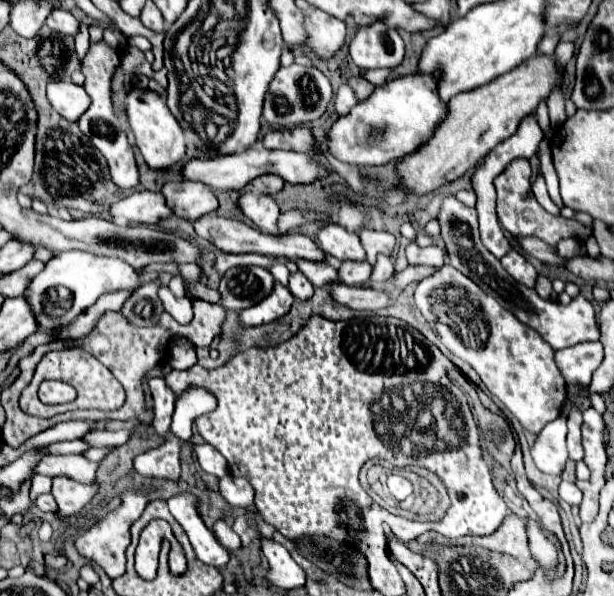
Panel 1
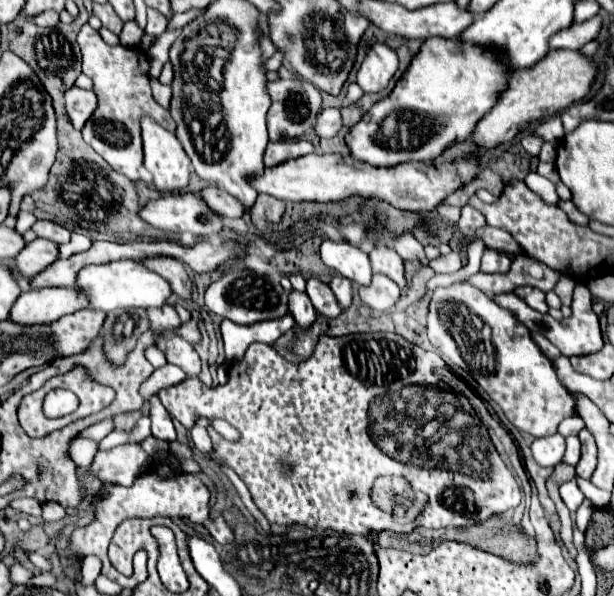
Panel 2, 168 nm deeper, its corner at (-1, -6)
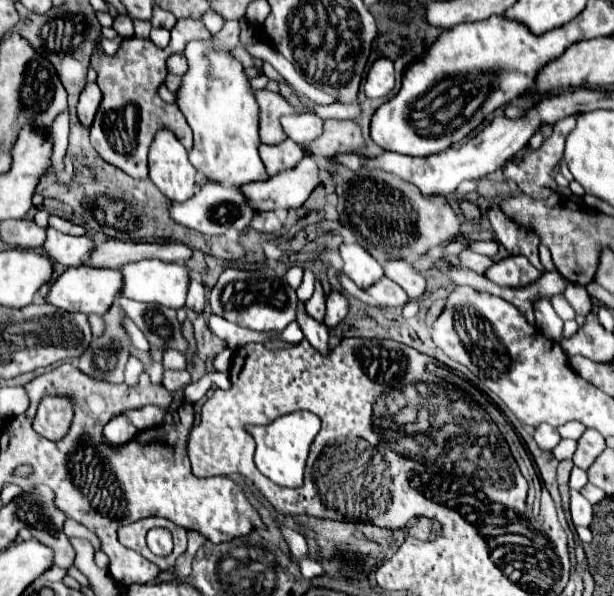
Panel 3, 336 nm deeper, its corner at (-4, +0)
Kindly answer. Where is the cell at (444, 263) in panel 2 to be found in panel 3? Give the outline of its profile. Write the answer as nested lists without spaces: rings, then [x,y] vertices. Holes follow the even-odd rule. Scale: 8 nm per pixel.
[[[469,249],[461,251],[457,257],[459,257],[459,263],[461,263],[463,267],[473,269],[473,271],[477,271],[477,273],[485,273],[485,269],[493,263],[491,257],[487,257],[487,255],[479,255],[479,253],[473,253],[473,251],[469,251]]]

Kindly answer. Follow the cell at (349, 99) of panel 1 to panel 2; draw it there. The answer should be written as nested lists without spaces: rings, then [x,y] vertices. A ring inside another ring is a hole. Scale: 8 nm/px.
[[[324,109],[318,119],[316,119],[316,125],[314,125],[314,131],[316,135],[322,139],[330,139],[334,137],[338,131],[342,129],[342,117],[340,117],[340,111],[338,109]]]

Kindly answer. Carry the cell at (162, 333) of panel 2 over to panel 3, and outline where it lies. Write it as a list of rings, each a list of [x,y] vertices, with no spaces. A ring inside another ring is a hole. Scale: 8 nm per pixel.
[[[119,299],[129,319],[145,333],[149,341],[149,355],[153,361],[161,361],[167,349],[179,353],[189,351],[189,341],[181,333],[181,323],[177,321],[177,311],[163,305],[149,305],[133,299]]]

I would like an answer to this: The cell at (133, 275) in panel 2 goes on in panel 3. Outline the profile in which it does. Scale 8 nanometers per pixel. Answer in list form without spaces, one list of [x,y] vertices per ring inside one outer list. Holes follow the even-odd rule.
[[[141,259],[135,263],[121,265],[119,273],[123,275],[123,287],[119,297],[129,297],[135,301],[145,301],[145,303],[157,303],[171,309],[181,309],[185,305],[187,283],[189,283],[187,267],[175,265],[175,263],[163,263],[159,259]]]

